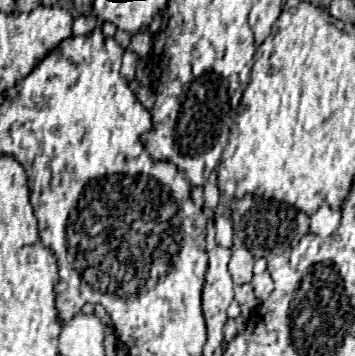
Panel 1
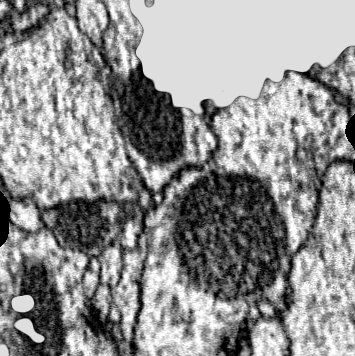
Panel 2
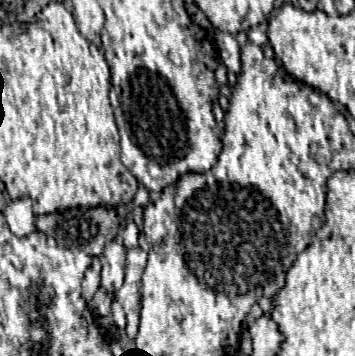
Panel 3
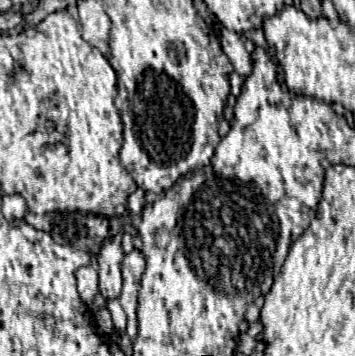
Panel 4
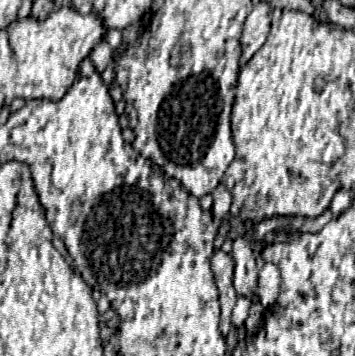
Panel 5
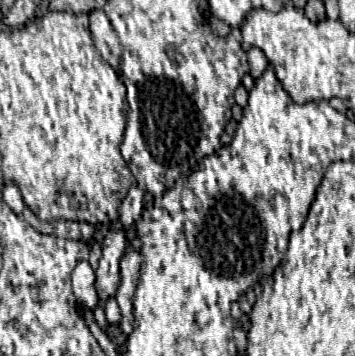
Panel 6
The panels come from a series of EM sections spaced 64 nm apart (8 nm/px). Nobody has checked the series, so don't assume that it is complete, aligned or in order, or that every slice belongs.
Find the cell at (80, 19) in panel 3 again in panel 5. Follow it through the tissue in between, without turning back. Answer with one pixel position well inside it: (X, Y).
(256, 27)

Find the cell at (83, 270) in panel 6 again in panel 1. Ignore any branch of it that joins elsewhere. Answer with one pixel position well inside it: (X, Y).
(262, 285)

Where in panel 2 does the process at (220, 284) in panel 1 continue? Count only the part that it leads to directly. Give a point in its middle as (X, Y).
(125, 296)

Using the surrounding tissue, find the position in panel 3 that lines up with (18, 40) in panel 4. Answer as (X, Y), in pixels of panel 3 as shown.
(19, 32)

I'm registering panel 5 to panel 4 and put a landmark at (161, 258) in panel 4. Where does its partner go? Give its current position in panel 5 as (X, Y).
(193, 258)

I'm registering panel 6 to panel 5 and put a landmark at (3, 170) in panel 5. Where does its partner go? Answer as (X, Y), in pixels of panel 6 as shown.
(351, 170)

